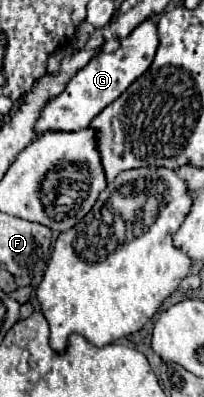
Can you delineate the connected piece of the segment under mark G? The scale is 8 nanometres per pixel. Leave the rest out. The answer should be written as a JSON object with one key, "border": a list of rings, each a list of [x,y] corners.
{"border":[[[149,17],[141,25],[137,25],[129,37],[121,41],[121,47],[115,53],[99,53],[81,71],[75,73],[75,77],[67,83],[65,91],[49,101],[41,111],[41,117],[35,123],[37,135],[41,135],[45,129],[85,129],[85,125],[89,125],[103,107],[113,103],[137,77],[141,77],[149,69],[157,45],[157,25],[155,19]]]}

